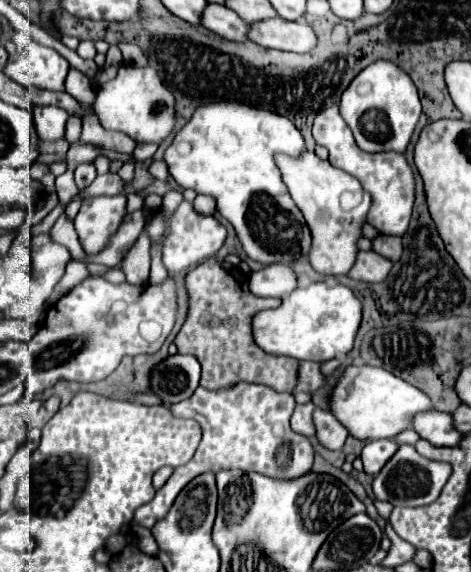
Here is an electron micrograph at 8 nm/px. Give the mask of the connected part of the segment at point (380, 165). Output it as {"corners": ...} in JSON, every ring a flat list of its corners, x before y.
{"corners":[[332,105,324,111,320,111,314,119,312,135,318,145,326,147,330,151,330,163,350,175,354,175,366,191,372,195,372,209,368,213,368,223,374,225,384,235,404,235,410,223,414,197,416,197,416,181,410,165,404,161,402,153,366,153,362,151,354,137,350,127,340,115,338,105]]}

